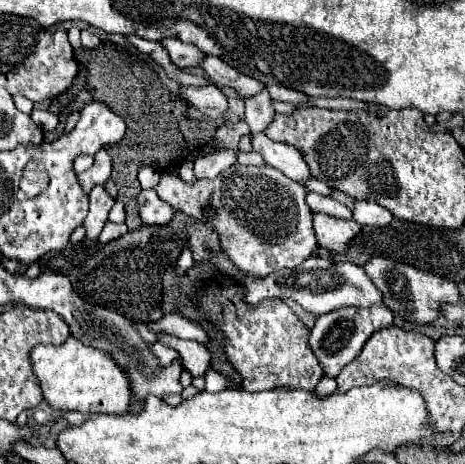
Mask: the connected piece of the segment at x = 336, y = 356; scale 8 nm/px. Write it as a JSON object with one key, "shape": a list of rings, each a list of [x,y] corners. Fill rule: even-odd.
{"shape":[[[384,306],[340,308],[340,310],[334,310],[330,314],[318,316],[314,328],[310,330],[308,348],[318,358],[324,376],[332,376],[332,378],[338,376],[340,370],[360,354],[360,348],[366,344],[370,334],[374,334],[376,330],[392,326],[392,318],[394,318],[392,310],[386,310]]]}

